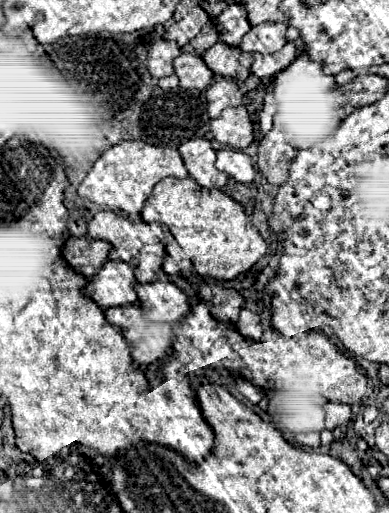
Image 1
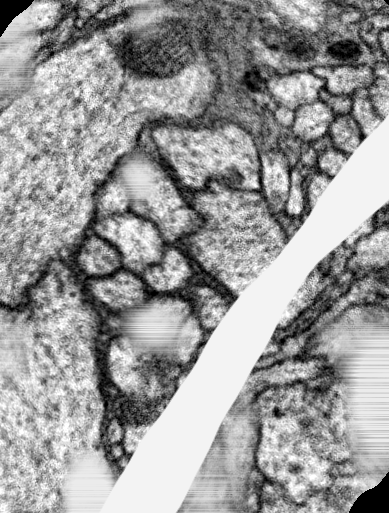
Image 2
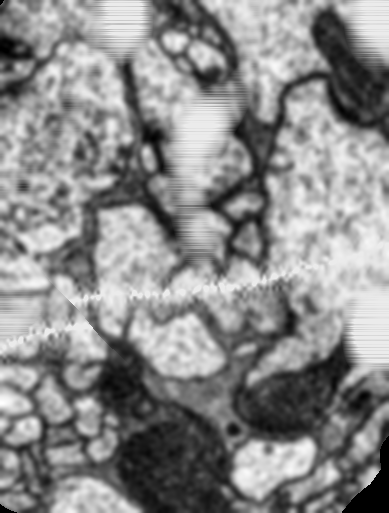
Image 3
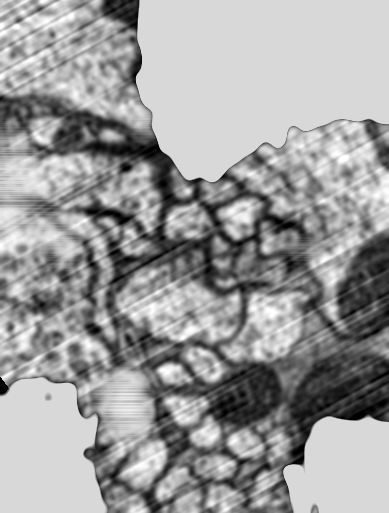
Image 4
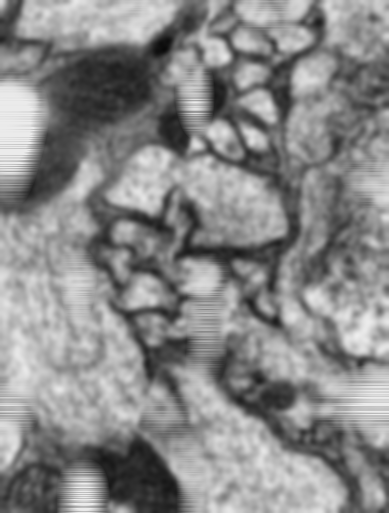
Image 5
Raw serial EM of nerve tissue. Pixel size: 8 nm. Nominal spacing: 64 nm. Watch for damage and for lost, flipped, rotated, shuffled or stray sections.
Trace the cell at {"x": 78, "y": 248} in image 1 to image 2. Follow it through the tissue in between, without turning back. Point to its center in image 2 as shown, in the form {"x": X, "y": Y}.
{"x": 113, "y": 199}

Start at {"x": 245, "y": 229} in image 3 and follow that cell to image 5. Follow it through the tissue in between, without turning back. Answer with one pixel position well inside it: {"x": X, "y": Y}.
{"x": 155, "y": 329}

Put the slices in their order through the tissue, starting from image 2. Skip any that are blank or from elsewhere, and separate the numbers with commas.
2, 5, 4, 1, 3

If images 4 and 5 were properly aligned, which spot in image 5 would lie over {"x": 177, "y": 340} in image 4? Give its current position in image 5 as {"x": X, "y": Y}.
{"x": 241, "y": 171}

